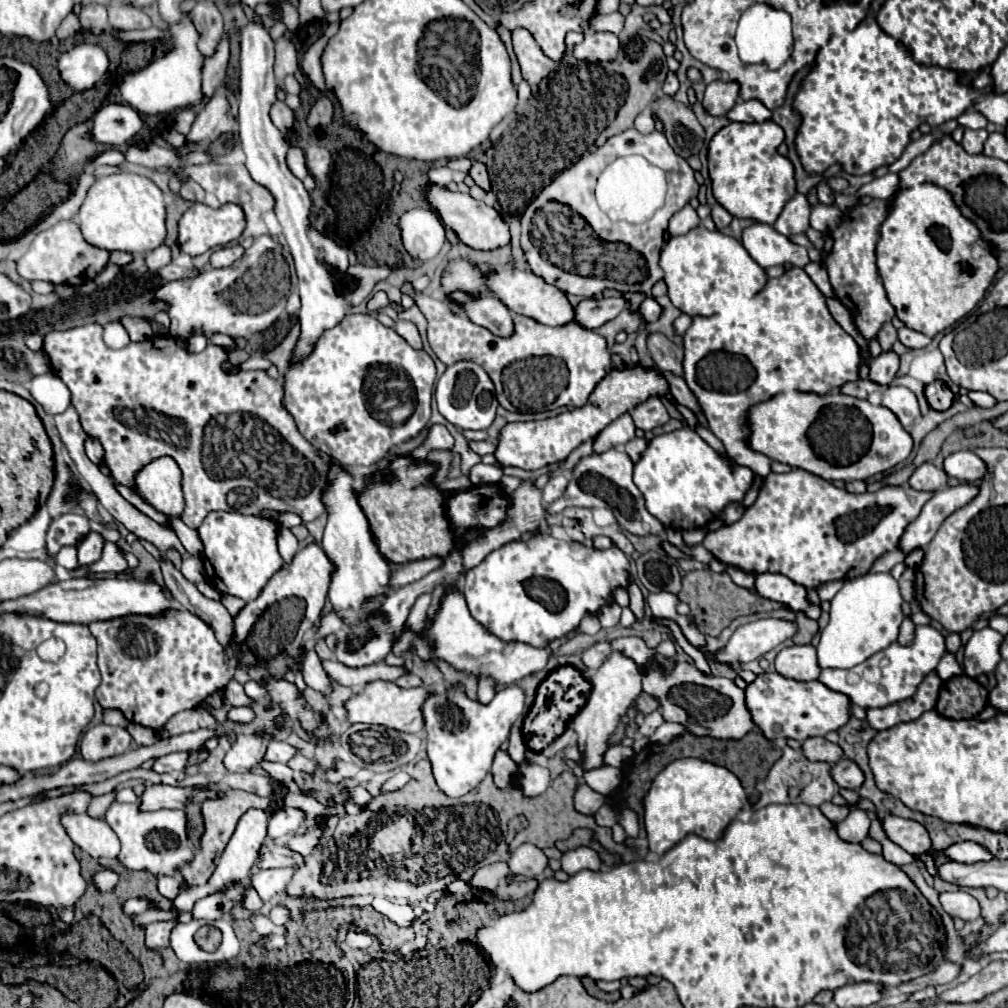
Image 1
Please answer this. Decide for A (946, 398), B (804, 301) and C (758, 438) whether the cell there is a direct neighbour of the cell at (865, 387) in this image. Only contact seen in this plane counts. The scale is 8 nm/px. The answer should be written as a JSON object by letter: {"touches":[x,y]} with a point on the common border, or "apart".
{"A":"apart","B":{"touches":[852,381]},"C":{"touches":[851,395]}}

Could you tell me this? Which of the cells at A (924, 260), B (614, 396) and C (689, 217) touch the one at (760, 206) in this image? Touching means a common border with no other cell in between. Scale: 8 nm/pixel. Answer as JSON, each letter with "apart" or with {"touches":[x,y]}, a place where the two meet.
{"A":"apart","B":"apart","C":"apart"}

